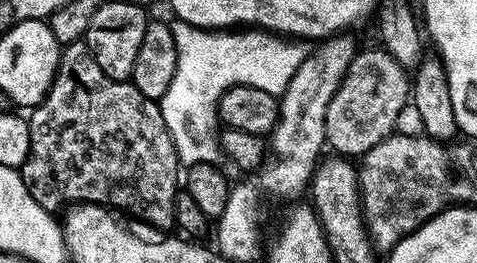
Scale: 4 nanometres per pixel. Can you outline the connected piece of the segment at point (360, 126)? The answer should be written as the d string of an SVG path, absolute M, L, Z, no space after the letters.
M383 49L358 50L354 55L331 105L327 105L325 141L341 157L360 157L379 141L394 134L399 111L410 102L411 79L405 68Z

